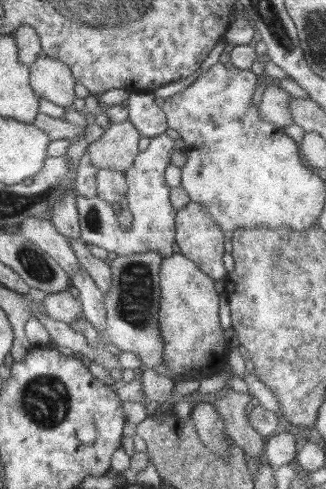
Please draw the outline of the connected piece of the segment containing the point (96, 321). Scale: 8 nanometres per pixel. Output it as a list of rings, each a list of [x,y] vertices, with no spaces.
[[[82,268],[78,273],[70,276],[70,285],[80,291],[78,299],[82,304],[82,315],[95,329],[105,329],[106,310],[104,295],[101,289],[95,284],[90,274]]]

